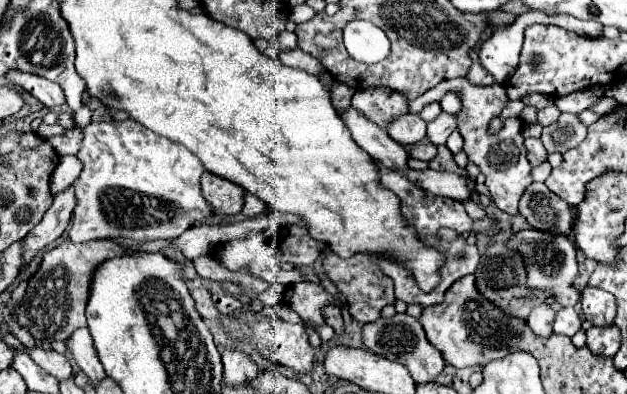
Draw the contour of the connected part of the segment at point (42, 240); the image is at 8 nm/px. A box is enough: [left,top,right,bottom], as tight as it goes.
[21,187,75,269]

